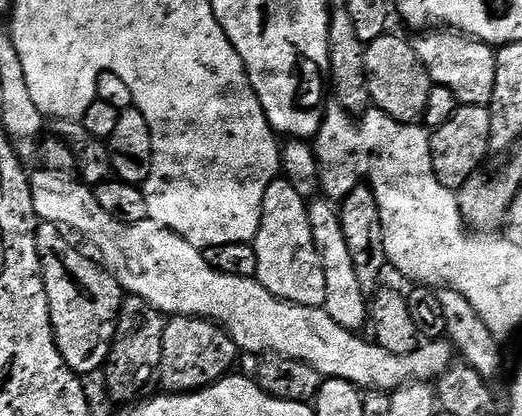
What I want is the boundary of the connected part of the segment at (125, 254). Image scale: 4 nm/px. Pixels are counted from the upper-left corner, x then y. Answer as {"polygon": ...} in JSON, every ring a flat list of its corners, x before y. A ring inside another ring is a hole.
{"polygon":[[53,170,36,172,37,174,31,176,31,189,35,215,42,223,56,225,68,233,76,232,81,239,88,240,95,247,94,255,114,276,124,293,145,298,145,302,149,302,168,317,198,316,201,320,211,320,214,324,221,325,244,353,263,352,259,354,288,356,301,363,307,363,323,378,343,379,360,390,379,389,388,394,411,381,438,381,456,359,456,349,447,338,427,340,404,356,391,354,376,342,370,339,362,340,362,335,342,328,330,317,324,307,310,308,300,304,290,304,288,300,279,300,273,294,269,294,269,290,265,290,265,286,260,284,258,279,221,274,216,268,209,266,206,255,200,249,185,242,185,238,181,238,176,232,162,228,157,222,148,219,136,224,117,222,117,218,101,210,101,205,97,203,95,197,94,187,83,183,82,179,65,174,53,174]]}

